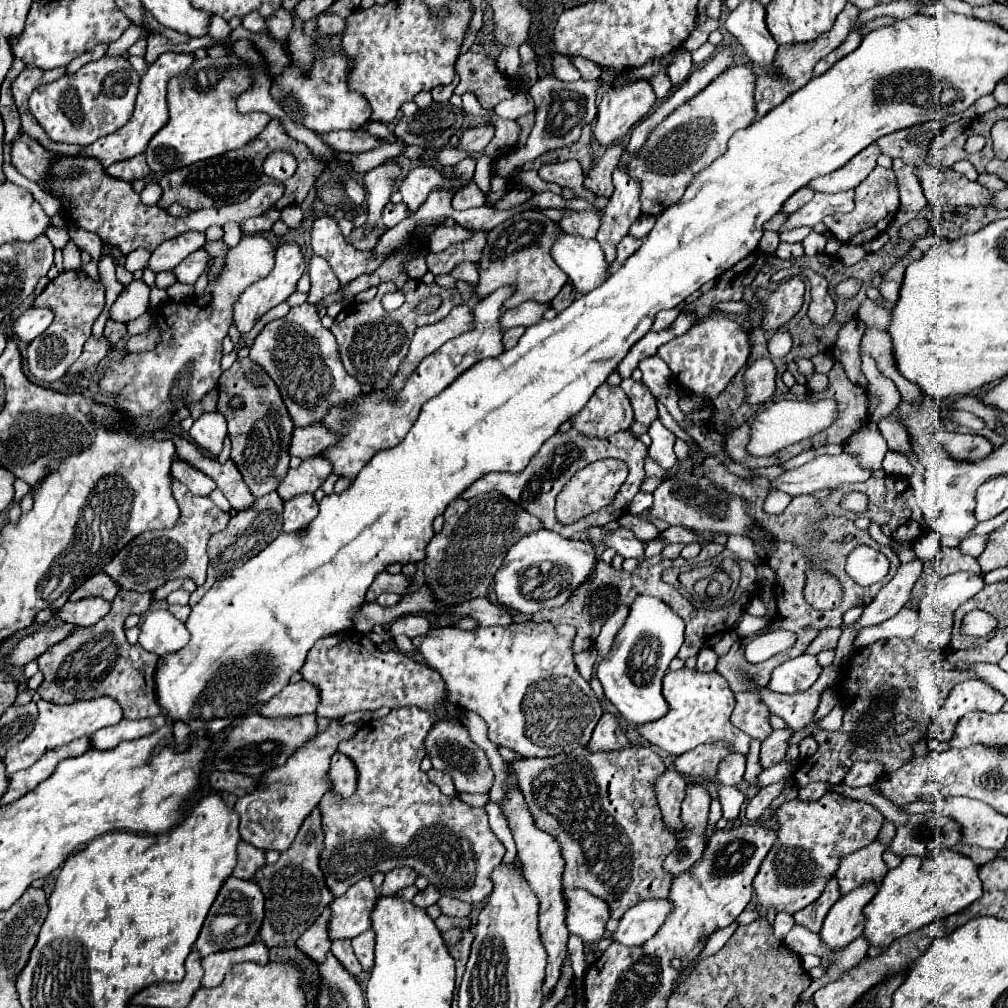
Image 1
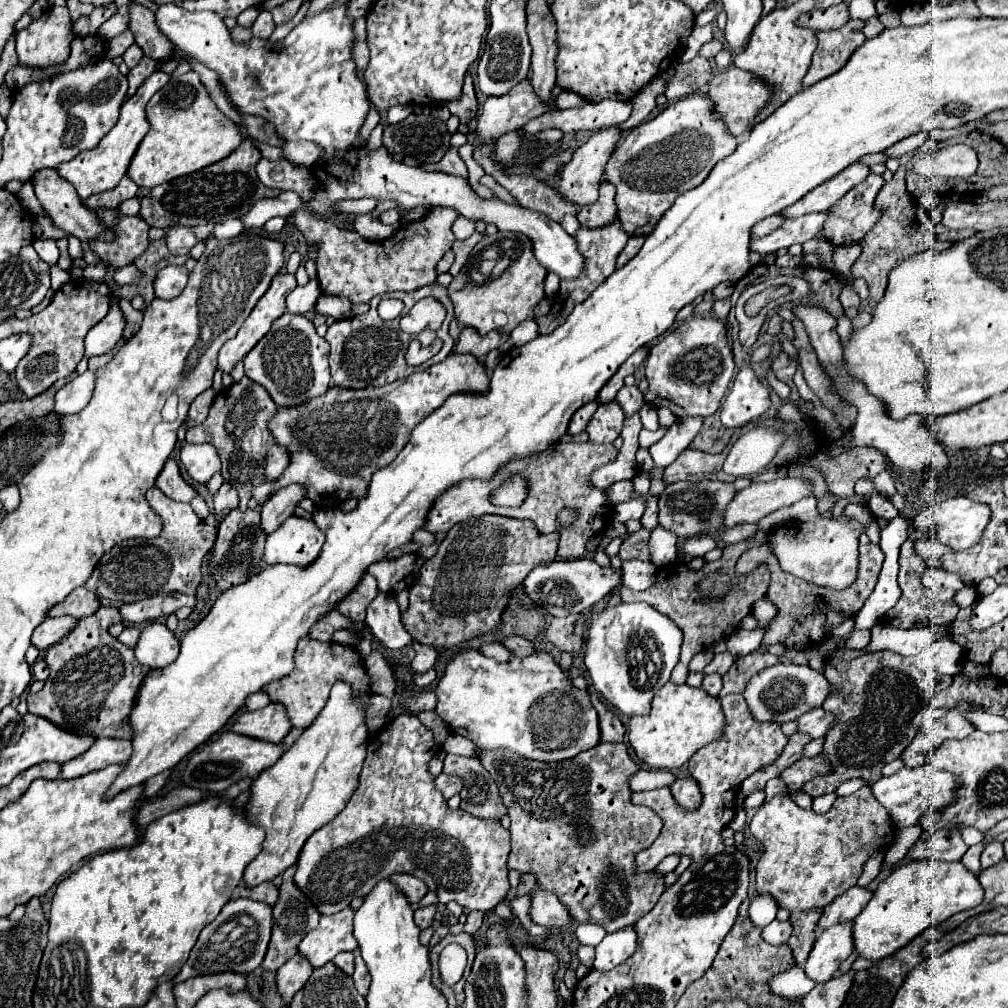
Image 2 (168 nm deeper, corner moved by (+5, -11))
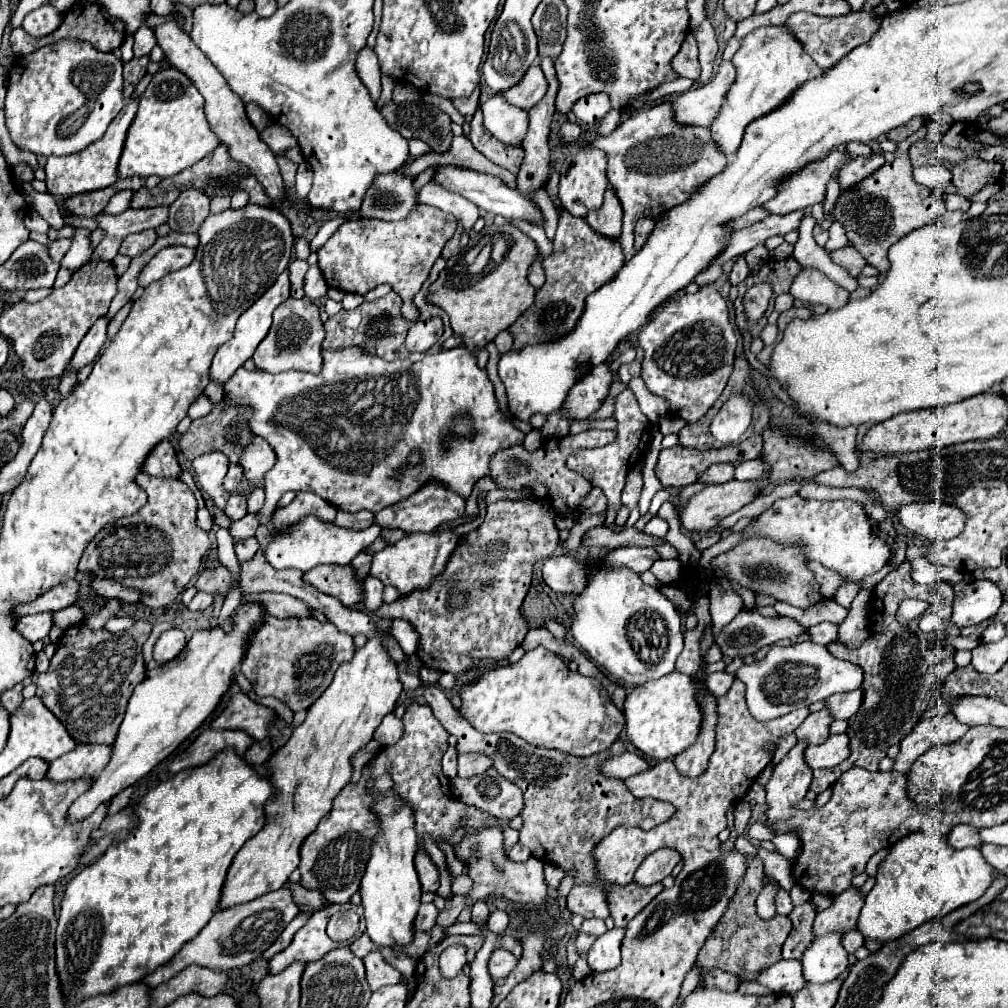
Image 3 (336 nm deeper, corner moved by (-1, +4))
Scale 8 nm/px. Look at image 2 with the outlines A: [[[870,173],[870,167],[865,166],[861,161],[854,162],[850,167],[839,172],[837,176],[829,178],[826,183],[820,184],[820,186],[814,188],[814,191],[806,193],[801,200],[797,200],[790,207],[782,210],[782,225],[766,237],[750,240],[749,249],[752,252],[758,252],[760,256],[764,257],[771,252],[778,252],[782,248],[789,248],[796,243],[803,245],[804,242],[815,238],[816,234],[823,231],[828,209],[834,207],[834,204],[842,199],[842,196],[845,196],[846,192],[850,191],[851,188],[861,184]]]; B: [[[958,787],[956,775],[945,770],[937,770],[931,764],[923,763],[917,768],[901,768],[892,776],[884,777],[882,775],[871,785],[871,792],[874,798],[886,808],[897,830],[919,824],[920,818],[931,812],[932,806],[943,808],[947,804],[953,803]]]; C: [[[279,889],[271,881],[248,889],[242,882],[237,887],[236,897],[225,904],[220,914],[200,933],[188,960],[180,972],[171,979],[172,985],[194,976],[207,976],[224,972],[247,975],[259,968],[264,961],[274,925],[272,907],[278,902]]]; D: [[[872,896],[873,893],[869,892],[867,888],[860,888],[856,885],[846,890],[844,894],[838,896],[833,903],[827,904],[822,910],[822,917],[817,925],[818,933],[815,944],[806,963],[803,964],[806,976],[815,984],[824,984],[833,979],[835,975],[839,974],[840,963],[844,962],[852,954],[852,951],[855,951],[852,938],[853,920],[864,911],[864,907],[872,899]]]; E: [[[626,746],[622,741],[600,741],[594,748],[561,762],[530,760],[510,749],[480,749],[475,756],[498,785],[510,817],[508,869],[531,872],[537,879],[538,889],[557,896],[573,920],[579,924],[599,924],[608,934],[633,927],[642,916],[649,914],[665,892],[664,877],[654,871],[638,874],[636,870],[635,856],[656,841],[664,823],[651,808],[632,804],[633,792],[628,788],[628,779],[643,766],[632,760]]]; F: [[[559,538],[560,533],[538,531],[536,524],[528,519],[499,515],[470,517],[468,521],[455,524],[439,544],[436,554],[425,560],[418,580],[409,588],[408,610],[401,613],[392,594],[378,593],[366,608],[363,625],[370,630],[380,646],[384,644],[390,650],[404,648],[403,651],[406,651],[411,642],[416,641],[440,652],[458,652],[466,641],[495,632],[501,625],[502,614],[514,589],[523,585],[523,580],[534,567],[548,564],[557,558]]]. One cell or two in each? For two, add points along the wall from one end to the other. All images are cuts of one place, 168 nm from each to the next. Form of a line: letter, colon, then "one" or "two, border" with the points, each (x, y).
A: two, border (826, 212), (817, 211), (783, 219)
B: one
C: two, border (236, 896), (247, 896), (251, 899), (262, 901), (271, 907)
D: two, border (852, 923), (836, 923), (818, 932)
E: one
F: two, border (401, 613), (401, 624), (413, 640)

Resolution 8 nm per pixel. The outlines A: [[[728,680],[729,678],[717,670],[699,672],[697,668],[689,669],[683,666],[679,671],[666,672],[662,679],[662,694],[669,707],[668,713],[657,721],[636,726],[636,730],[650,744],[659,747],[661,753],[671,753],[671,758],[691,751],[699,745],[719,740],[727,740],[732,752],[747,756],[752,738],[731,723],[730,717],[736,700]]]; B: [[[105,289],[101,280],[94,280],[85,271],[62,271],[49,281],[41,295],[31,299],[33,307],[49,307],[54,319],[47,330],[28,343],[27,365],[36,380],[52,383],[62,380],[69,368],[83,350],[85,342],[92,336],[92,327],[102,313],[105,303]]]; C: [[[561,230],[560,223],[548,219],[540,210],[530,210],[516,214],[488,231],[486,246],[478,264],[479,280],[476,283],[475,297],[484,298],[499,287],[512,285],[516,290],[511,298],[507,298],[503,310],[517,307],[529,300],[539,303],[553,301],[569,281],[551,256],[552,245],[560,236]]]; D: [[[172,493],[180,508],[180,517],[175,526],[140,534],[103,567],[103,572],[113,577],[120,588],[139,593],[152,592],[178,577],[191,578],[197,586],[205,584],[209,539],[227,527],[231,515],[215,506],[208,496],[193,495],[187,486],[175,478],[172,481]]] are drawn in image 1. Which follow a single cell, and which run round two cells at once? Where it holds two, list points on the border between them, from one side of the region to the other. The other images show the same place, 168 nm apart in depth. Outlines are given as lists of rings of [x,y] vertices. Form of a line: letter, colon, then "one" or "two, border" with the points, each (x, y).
A: one
B: one
C: one
D: one

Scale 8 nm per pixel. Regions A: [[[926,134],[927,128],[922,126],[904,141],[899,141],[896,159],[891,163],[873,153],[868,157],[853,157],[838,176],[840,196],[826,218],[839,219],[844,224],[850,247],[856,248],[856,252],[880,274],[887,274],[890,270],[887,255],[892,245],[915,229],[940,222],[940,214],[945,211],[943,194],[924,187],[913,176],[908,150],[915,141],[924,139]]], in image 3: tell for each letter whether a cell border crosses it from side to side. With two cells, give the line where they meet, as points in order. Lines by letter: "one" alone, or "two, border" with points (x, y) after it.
A: two, border (886, 163), (857, 185), (840, 192)

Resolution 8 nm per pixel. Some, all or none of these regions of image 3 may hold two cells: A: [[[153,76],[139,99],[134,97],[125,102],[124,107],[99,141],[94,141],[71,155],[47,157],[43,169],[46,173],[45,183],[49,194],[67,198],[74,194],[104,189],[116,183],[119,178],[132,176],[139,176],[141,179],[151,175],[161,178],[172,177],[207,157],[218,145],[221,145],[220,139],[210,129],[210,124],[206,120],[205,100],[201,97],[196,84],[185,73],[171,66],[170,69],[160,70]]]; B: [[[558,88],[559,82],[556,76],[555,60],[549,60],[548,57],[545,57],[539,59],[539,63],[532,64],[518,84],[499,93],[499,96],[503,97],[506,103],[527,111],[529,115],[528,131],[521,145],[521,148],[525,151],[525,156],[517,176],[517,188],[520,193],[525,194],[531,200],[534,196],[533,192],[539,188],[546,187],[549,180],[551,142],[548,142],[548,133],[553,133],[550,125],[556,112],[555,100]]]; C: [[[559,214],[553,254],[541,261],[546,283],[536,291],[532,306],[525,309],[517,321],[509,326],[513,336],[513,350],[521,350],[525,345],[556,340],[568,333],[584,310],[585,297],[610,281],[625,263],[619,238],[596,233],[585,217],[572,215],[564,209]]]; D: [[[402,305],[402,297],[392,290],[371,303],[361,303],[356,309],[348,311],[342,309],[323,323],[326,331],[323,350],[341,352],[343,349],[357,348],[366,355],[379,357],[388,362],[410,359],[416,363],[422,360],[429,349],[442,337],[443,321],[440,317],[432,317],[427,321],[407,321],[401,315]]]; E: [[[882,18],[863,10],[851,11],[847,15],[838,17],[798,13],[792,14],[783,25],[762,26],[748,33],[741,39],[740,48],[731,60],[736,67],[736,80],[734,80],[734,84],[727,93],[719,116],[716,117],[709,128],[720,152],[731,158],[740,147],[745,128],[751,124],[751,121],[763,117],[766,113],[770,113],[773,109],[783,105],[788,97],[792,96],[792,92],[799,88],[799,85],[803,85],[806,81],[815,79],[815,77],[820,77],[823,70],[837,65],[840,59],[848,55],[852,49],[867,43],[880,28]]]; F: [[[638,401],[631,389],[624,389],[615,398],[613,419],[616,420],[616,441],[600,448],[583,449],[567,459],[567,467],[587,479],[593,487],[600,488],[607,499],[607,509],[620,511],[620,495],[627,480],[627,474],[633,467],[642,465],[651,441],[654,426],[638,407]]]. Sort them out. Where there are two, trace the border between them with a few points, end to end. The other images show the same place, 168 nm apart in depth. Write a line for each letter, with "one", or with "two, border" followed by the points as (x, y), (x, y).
A: two, border (139, 99), (135, 117), (127, 130), (123, 151), (118, 162), (119, 177)
B: two, border (539, 63), (538, 65), (546, 77), (548, 86), (543, 98), (528, 112)
C: one
D: two, border (416, 321), (407, 330), (404, 344), (411, 351), (418, 351), (423, 355)
E: two, border (784, 24), (791, 29), (803, 44), (807, 54), (823, 69)
F: one

